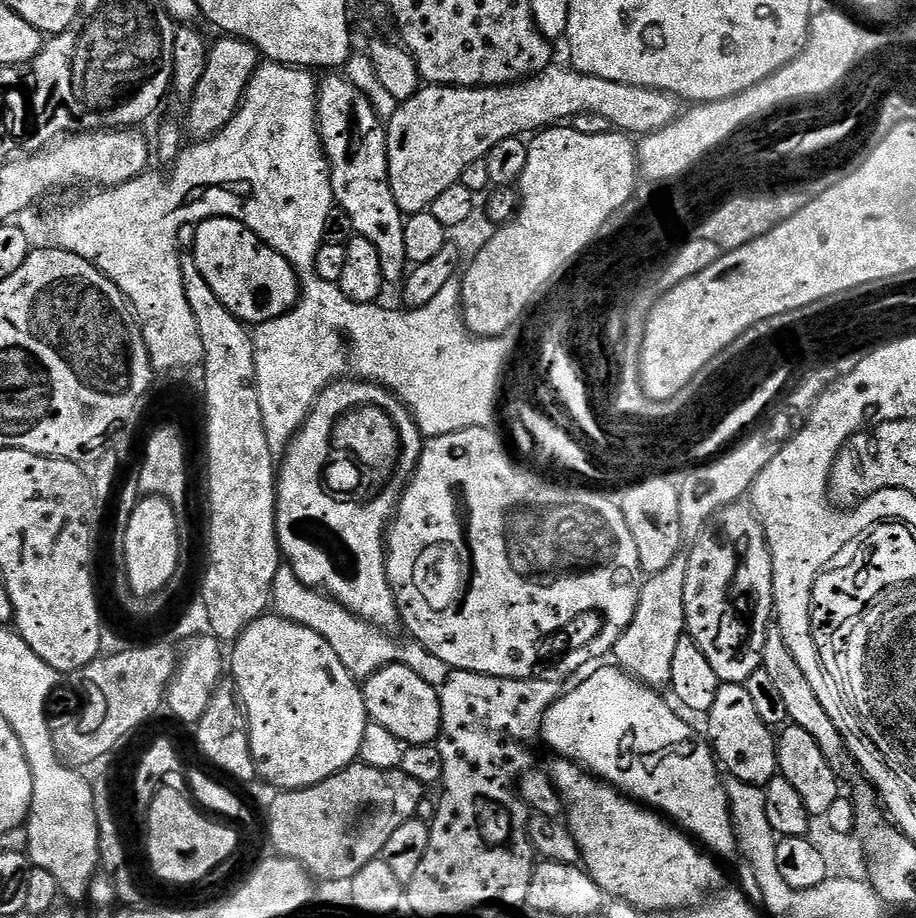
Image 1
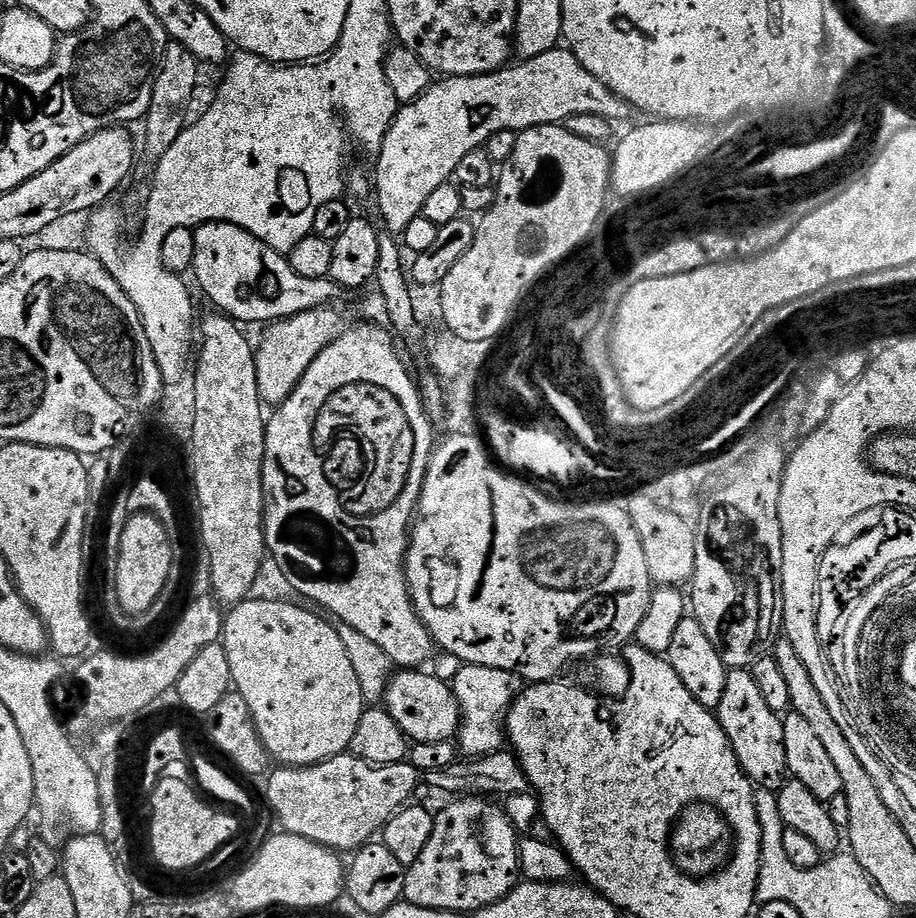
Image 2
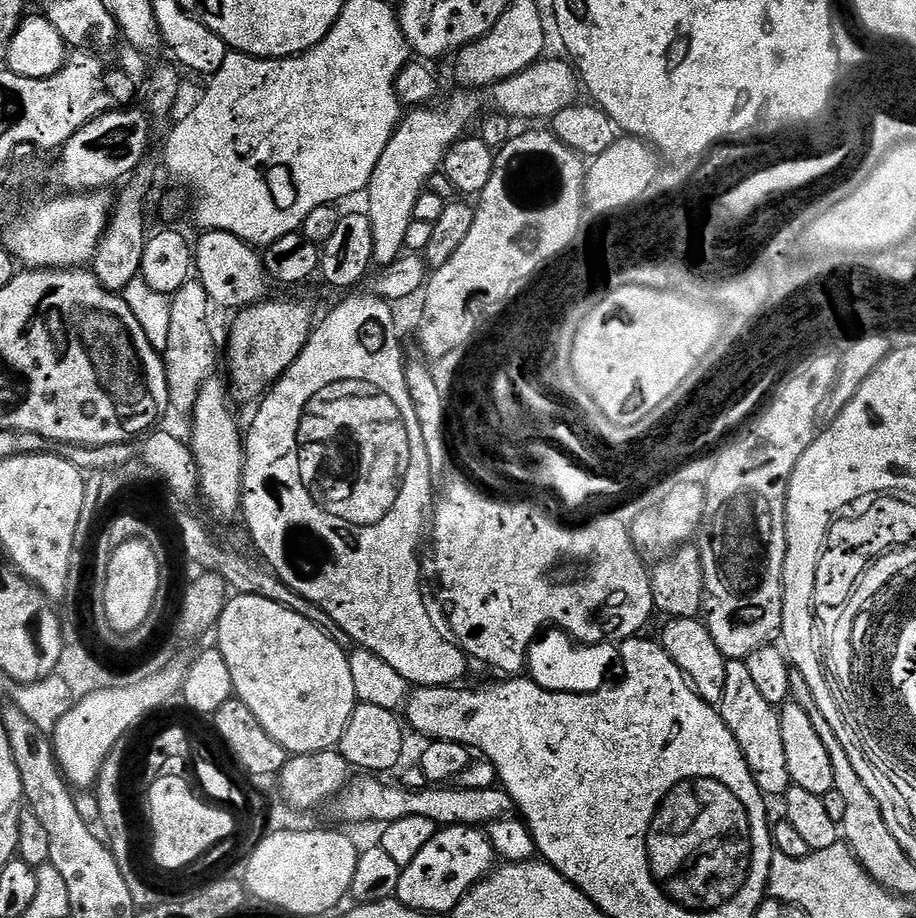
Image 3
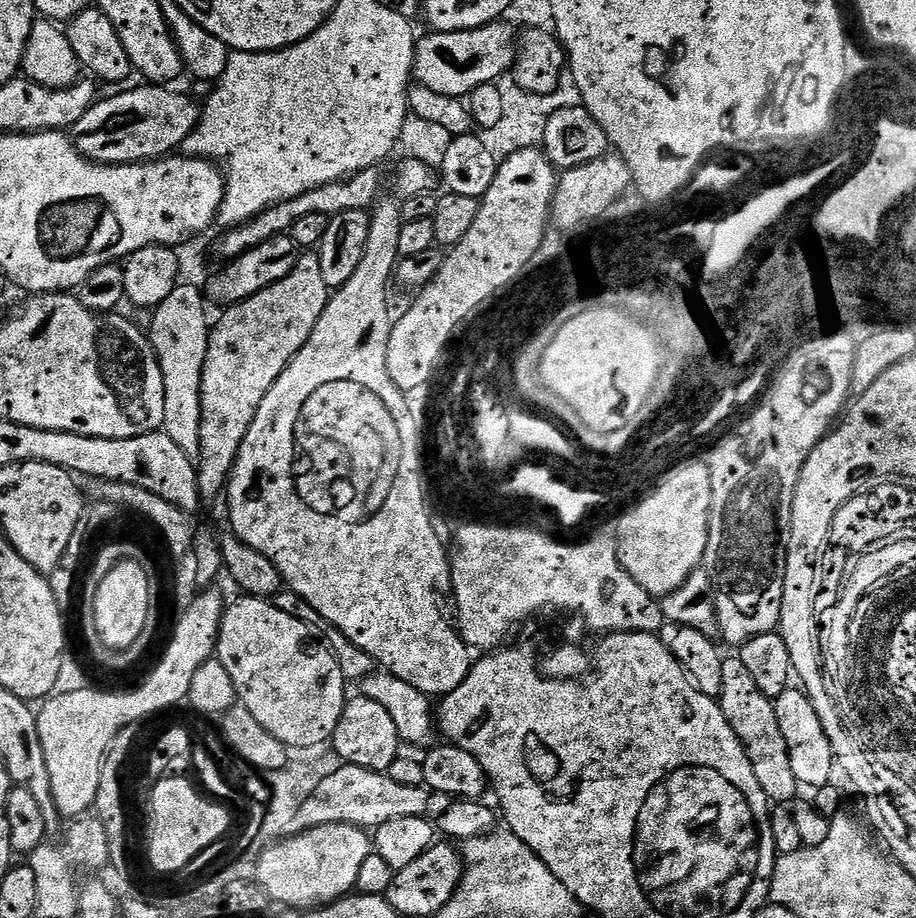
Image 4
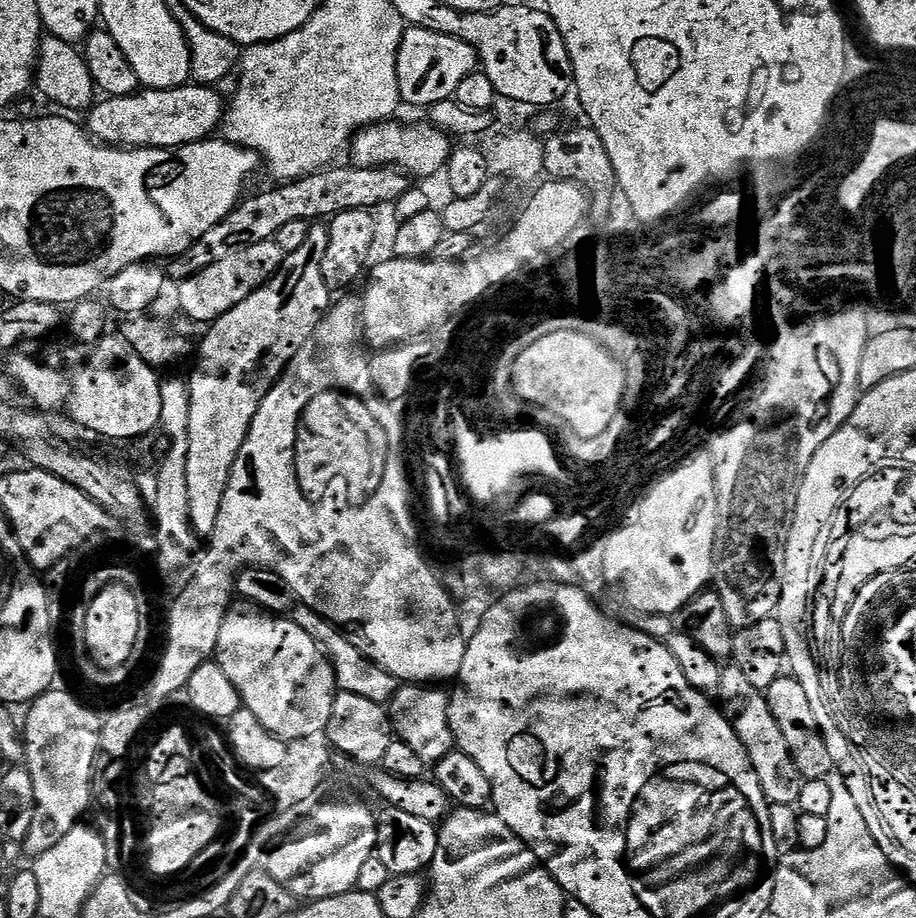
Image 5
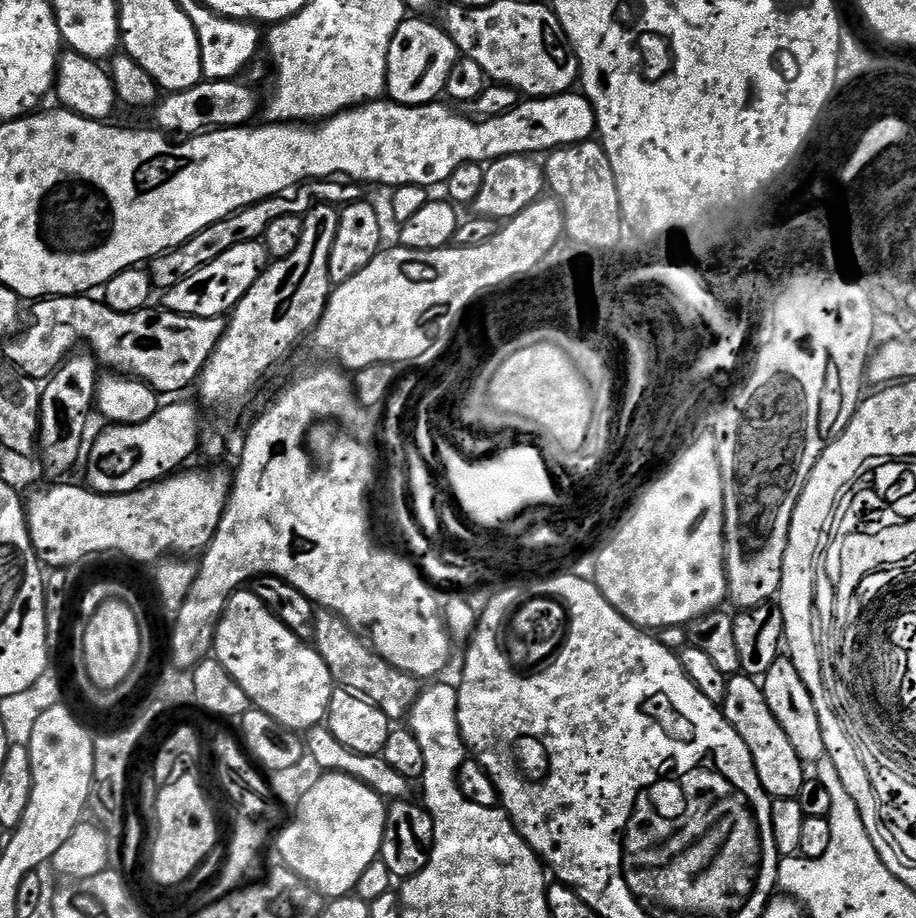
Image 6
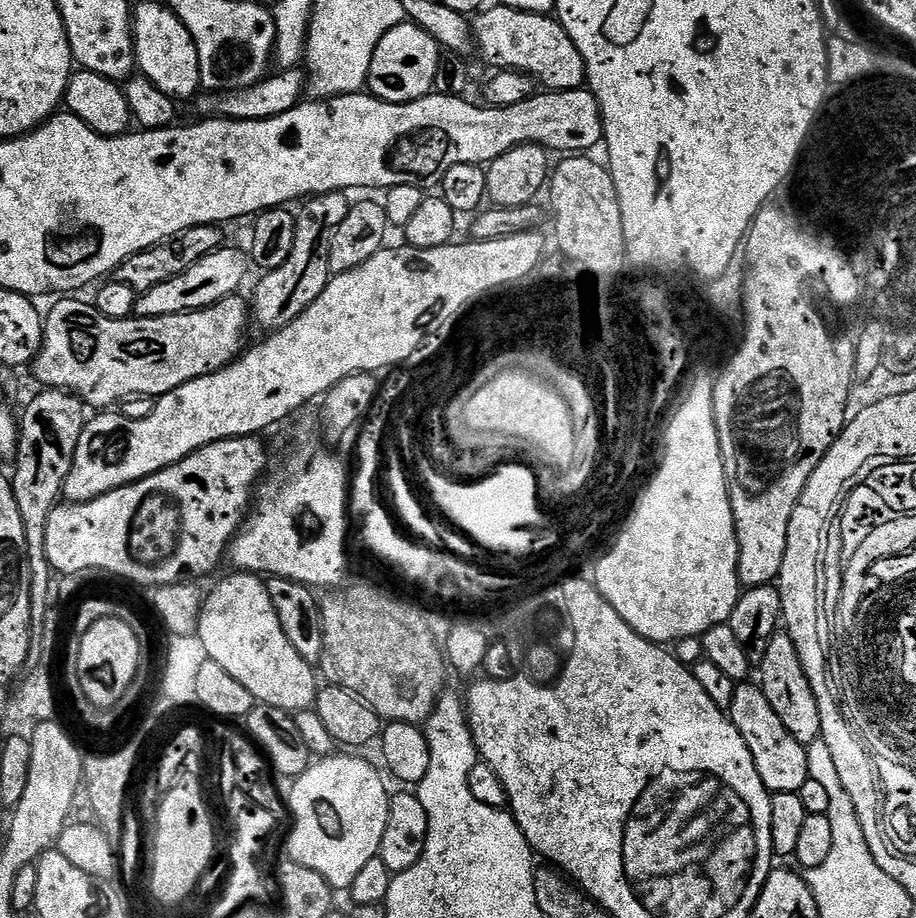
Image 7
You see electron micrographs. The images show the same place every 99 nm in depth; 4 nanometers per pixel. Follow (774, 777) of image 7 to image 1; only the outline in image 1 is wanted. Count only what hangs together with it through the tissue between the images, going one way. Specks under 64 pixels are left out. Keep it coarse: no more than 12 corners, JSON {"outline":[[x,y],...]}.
{"outline":[[721,684],[707,739],[729,777],[767,786],[777,737],[747,684]]}

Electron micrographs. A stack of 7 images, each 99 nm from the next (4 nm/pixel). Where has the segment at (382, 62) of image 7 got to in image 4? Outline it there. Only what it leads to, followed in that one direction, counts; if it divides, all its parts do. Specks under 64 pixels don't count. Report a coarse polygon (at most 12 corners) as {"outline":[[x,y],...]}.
{"outline":[[517,25],[434,32],[412,74],[435,94],[467,98],[516,63]]}

